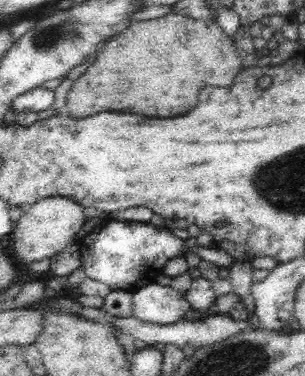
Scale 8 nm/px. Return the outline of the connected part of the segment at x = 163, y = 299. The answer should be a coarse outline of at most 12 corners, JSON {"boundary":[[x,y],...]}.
{"boundary":[[156,281],[134,291],[133,316],[171,325],[190,311],[184,294]]}

